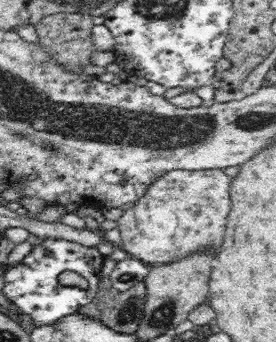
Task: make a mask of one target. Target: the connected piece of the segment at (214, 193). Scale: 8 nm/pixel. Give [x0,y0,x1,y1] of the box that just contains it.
[116,169,232,265]

